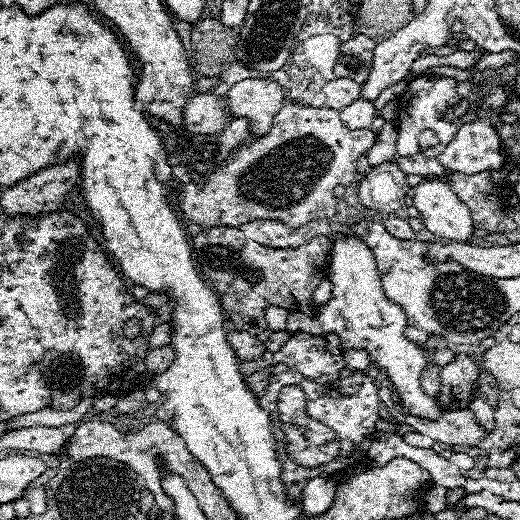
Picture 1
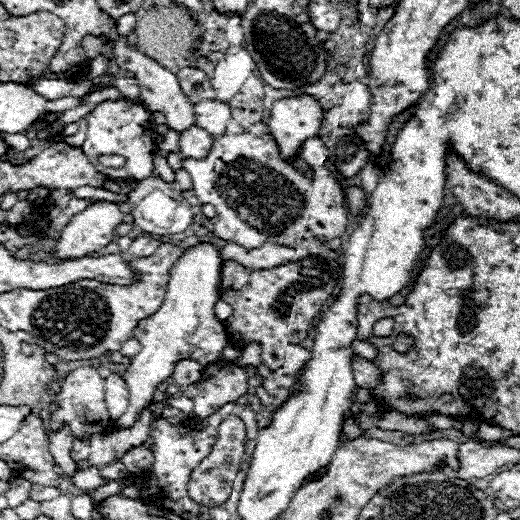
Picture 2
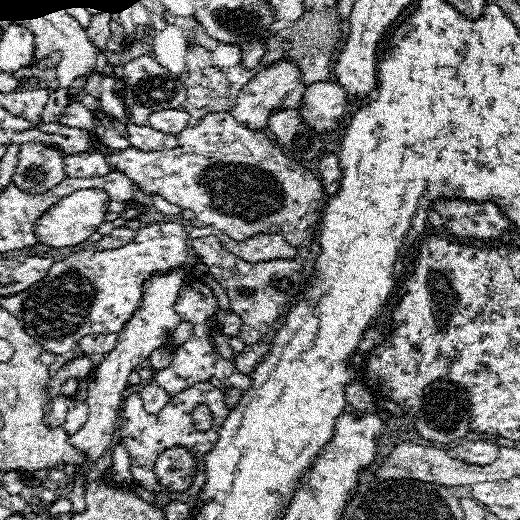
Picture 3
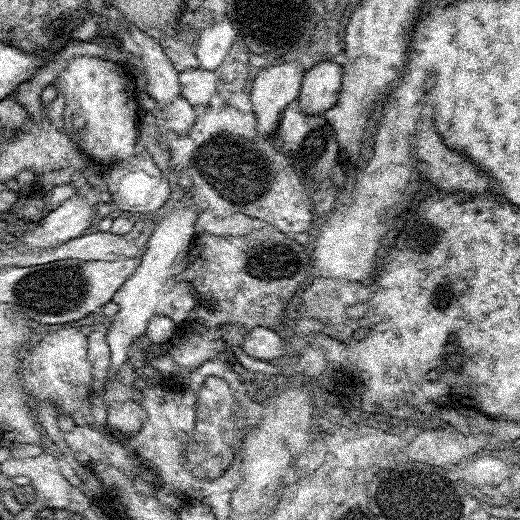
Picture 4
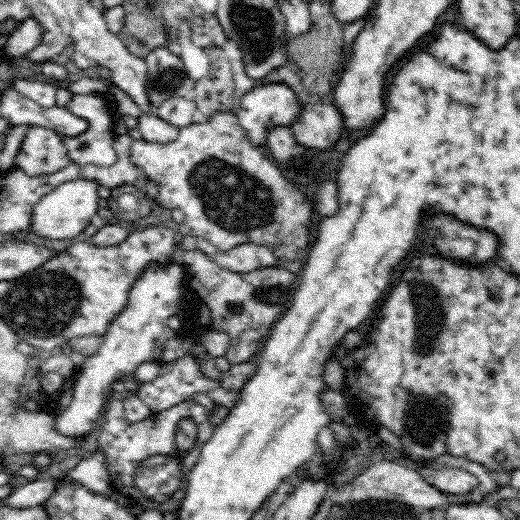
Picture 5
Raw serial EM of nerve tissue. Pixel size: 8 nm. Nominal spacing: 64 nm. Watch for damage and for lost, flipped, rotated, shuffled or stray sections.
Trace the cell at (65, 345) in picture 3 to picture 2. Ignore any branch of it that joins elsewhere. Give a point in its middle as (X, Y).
(81, 321)

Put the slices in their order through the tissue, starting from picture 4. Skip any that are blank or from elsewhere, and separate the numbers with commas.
4, 2, 1, 5, 3

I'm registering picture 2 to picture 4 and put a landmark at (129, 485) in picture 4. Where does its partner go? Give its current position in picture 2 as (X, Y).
(139, 517)

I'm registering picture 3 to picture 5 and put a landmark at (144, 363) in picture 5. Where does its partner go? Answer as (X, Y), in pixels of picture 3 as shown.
(156, 346)

